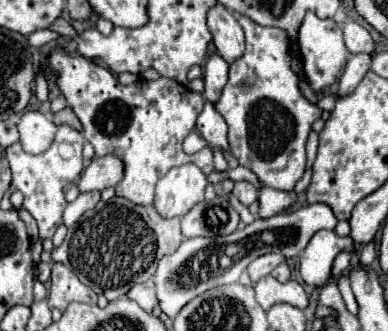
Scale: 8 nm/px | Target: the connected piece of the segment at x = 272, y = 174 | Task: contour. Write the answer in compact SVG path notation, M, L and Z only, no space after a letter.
M242 16L238 22L246 34L246 52L230 66L230 80L214 106L228 124L228 144L240 166L250 168L264 186L292 192L306 168L306 140L312 130L312 122L322 116L322 110L310 104L298 88L298 76L290 70L288 34L280 28L260 26L248 20L248 16Z

